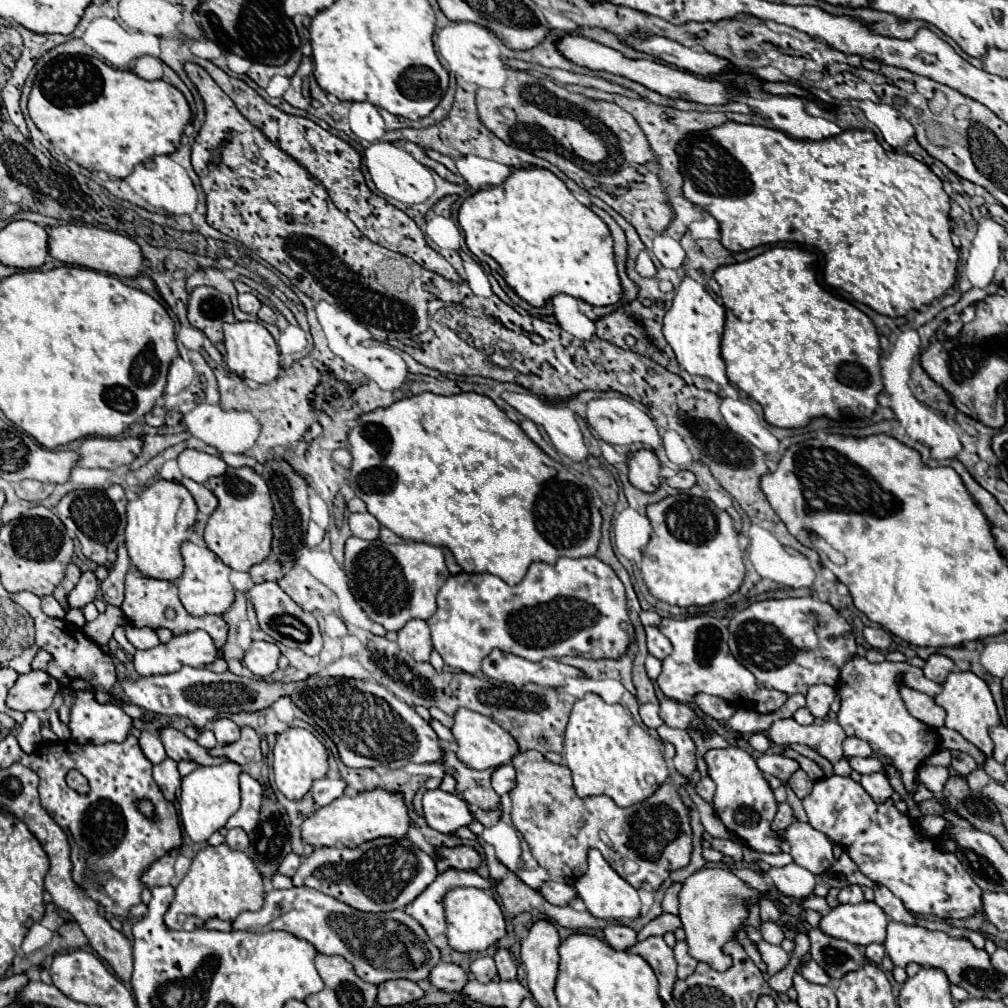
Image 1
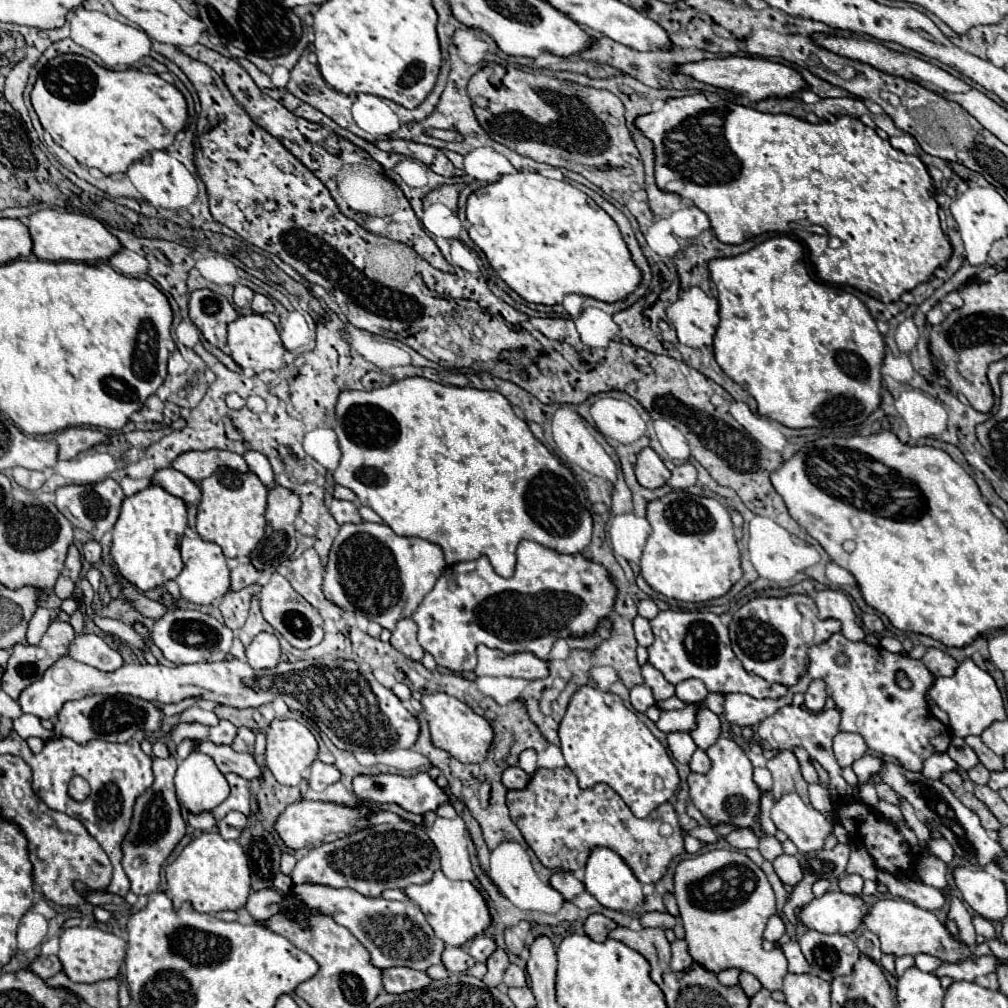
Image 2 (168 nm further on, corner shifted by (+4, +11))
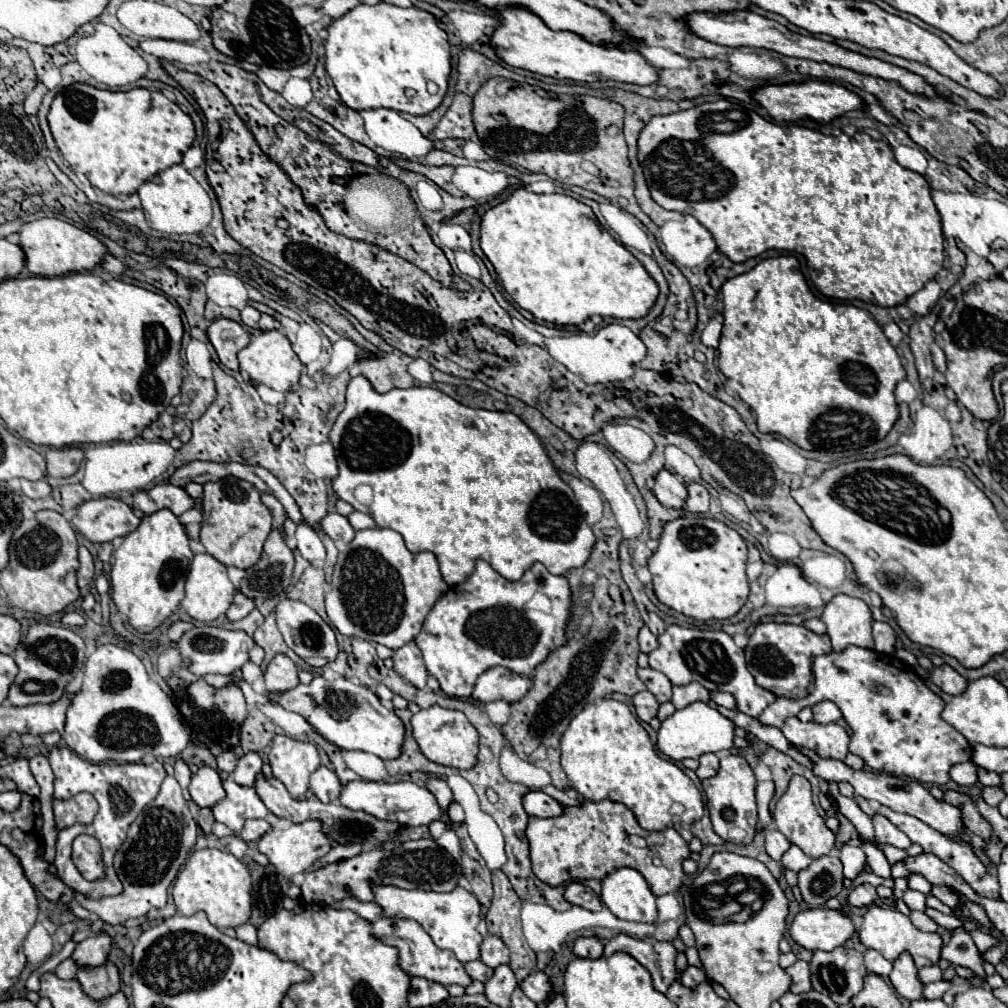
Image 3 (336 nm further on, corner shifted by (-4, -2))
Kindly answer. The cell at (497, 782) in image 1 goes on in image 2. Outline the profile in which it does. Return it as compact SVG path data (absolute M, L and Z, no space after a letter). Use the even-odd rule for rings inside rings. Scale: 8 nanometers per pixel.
M508 767L508 769L502 773L502 783L504 783L508 789L524 789L524 787L530 783L530 775L524 773L520 767Z

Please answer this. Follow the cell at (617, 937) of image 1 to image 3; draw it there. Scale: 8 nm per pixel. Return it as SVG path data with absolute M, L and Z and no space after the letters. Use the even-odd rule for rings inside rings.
M588 936L588 938L578 938L574 942L574 954L582 958L600 958L604 952L604 946L598 936Z

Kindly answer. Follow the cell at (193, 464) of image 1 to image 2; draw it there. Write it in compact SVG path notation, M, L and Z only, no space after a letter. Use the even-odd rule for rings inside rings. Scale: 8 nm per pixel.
M212 449L212 451L188 451L188 453L182 453L174 463L172 467L184 475L188 475L188 479L192 479L194 483L202 481L204 477L212 475L216 471L216 467L232 467L240 473L250 473L250 467L248 463L244 461L242 455L238 453L232 453L232 451L218 451L218 449Z

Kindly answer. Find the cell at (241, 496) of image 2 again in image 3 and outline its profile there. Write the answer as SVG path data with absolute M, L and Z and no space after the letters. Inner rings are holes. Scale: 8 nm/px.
M234 476L204 484L202 512L204 520L200 530L200 542L210 556L220 560L224 566L236 568L250 568L260 560L264 540L272 530L272 512L262 504L260 492L252 488L252 484L236 480Z

